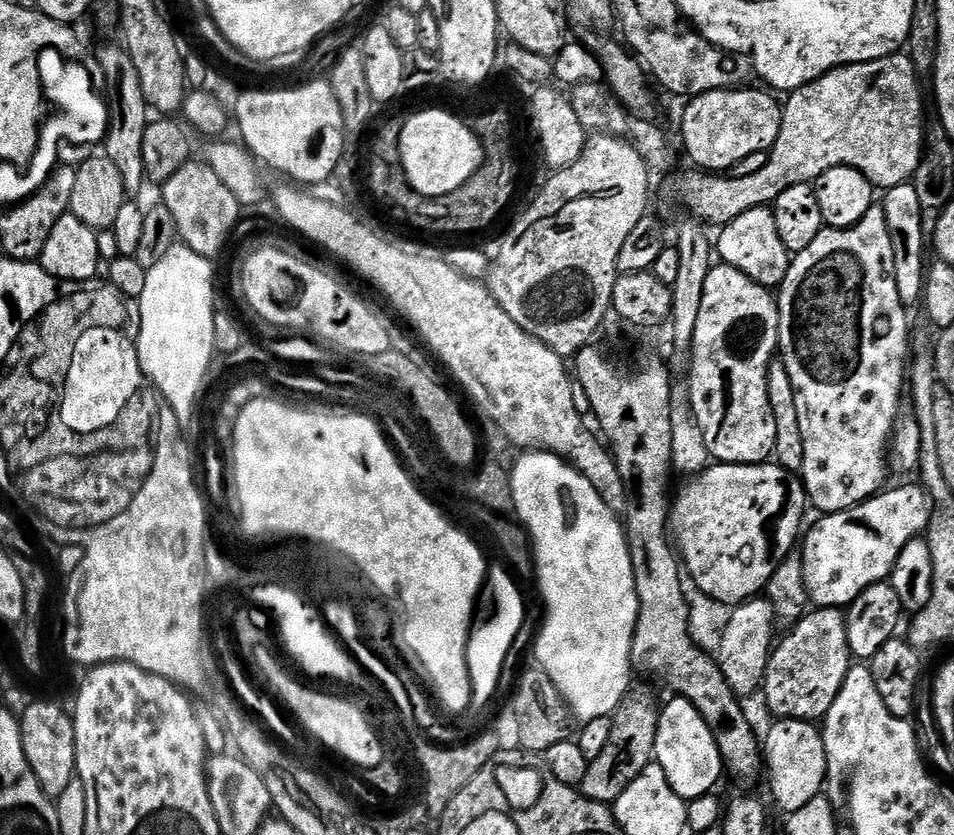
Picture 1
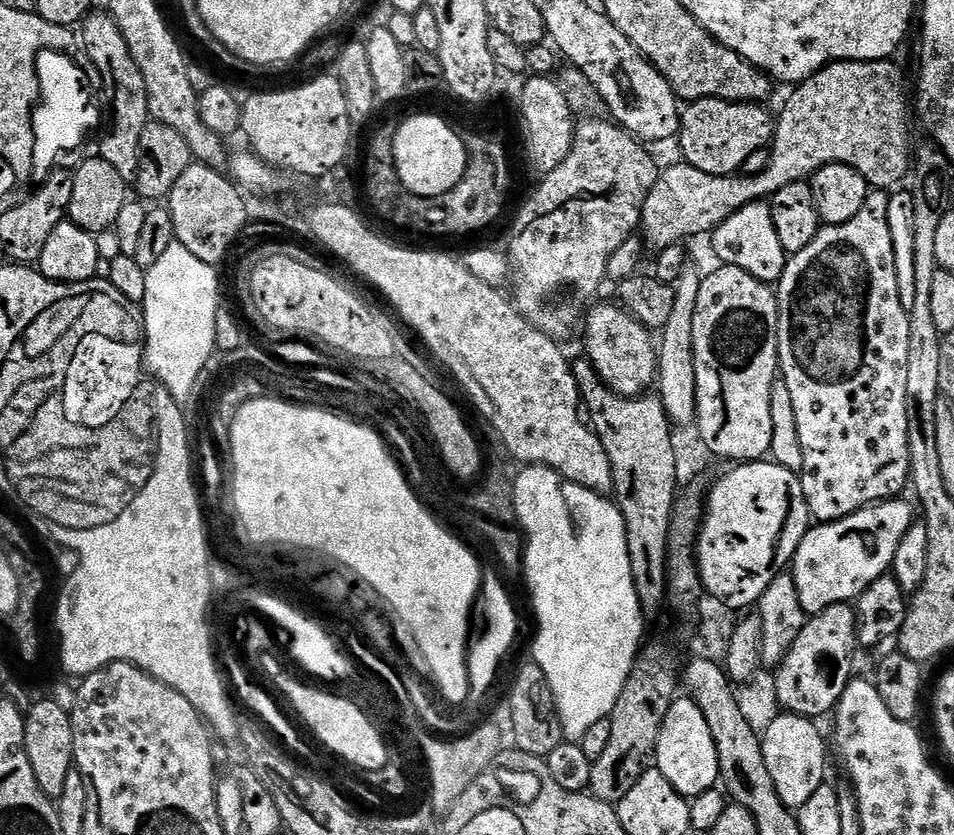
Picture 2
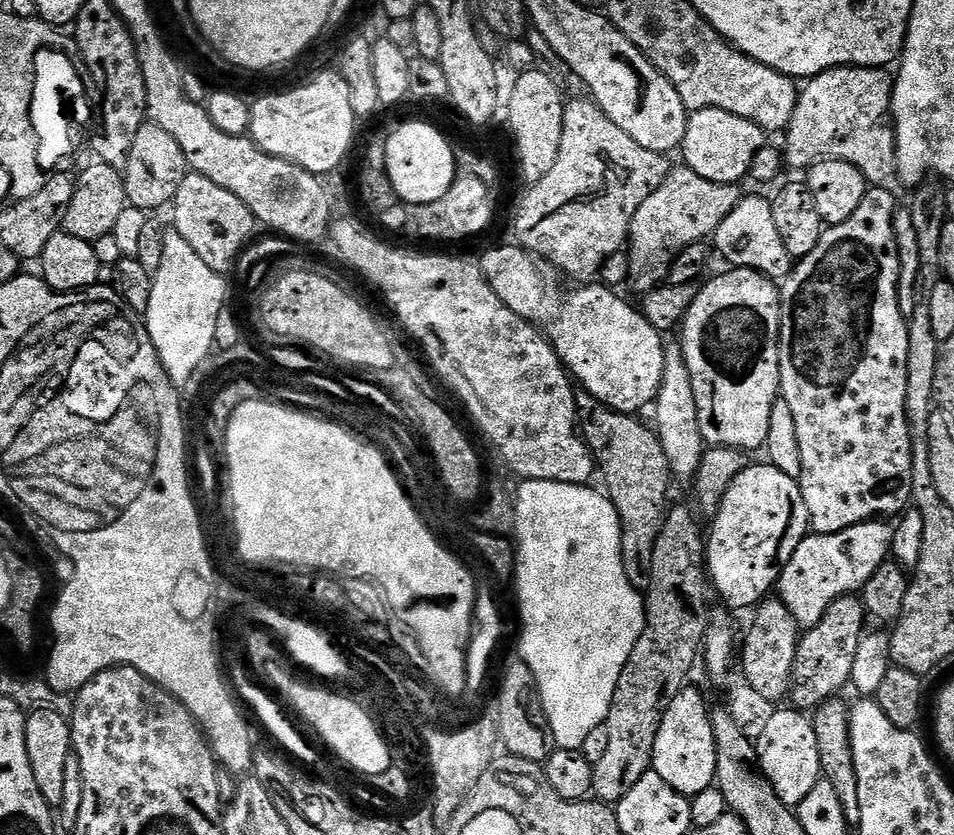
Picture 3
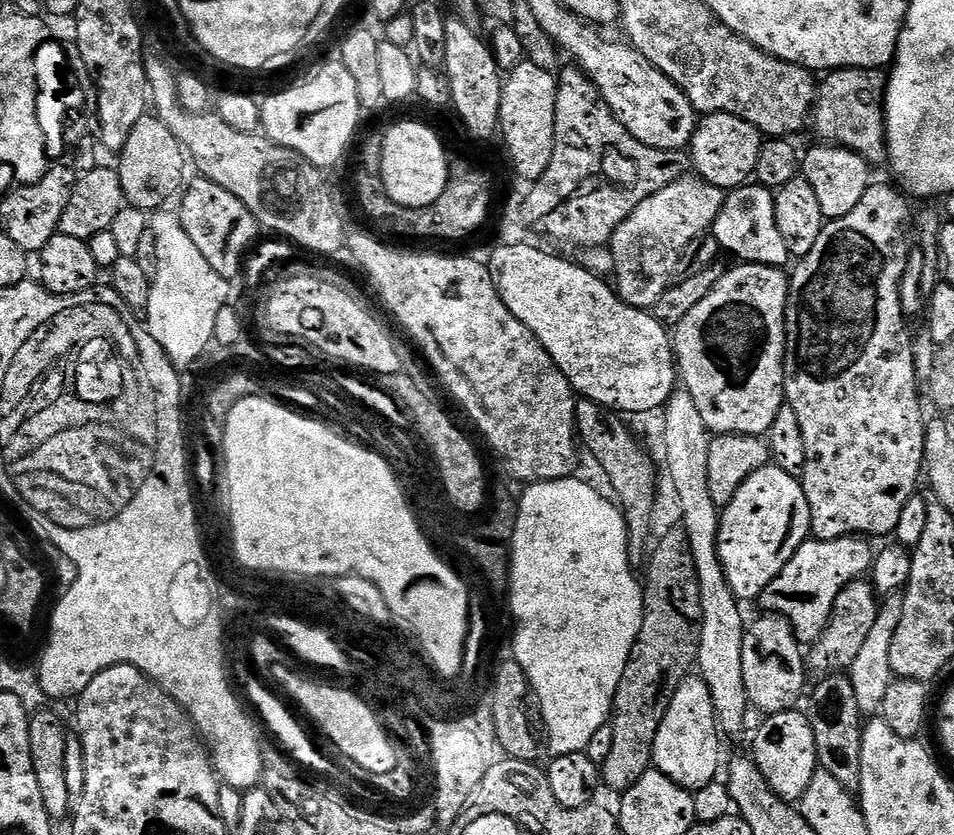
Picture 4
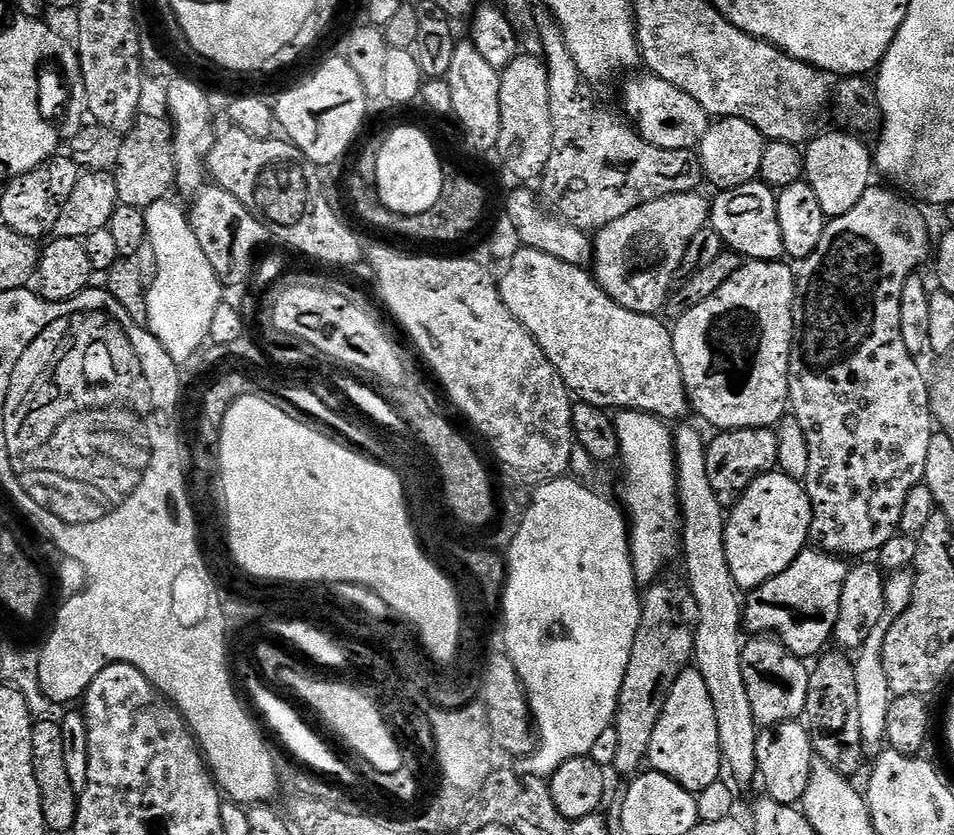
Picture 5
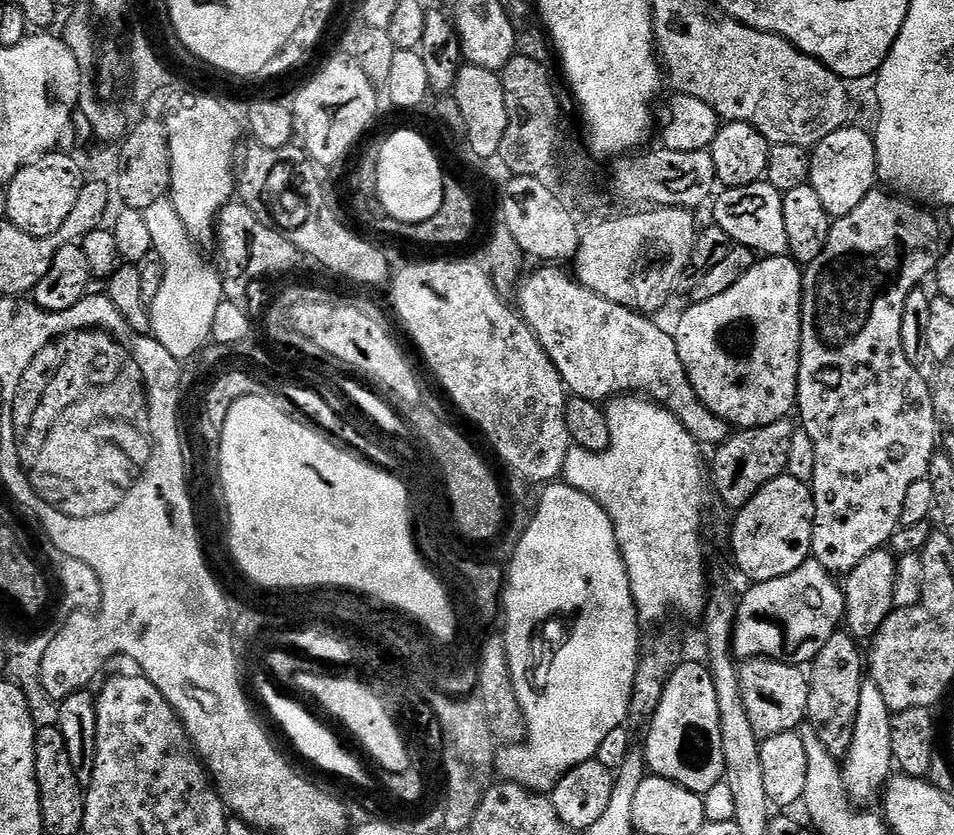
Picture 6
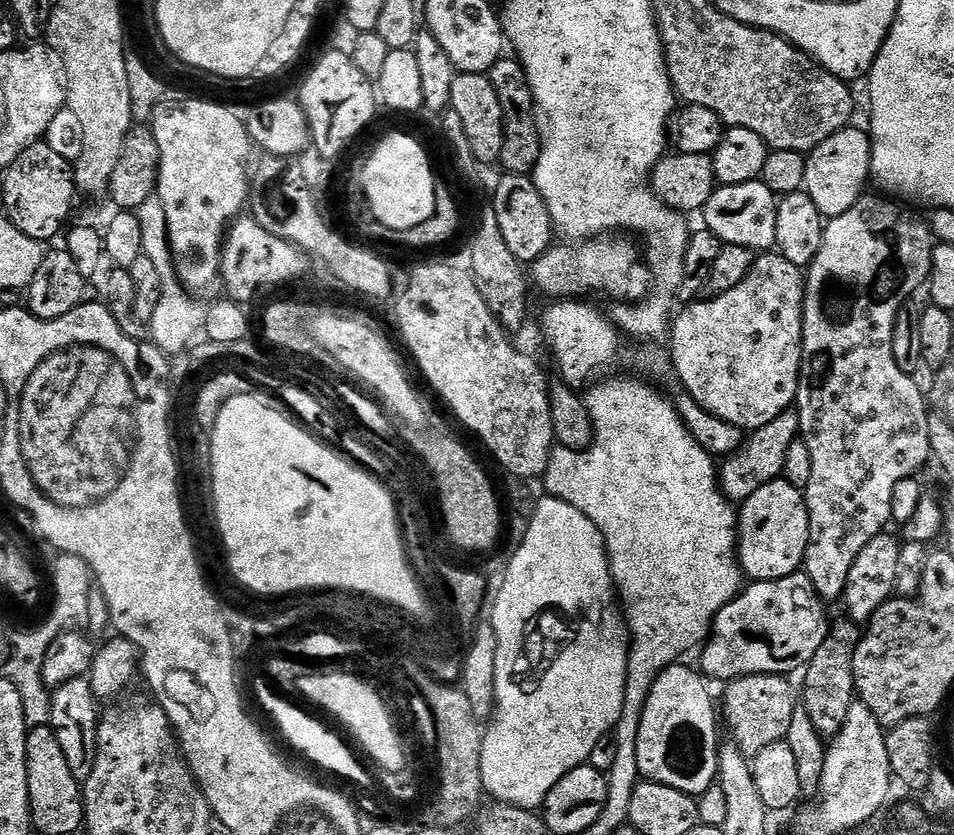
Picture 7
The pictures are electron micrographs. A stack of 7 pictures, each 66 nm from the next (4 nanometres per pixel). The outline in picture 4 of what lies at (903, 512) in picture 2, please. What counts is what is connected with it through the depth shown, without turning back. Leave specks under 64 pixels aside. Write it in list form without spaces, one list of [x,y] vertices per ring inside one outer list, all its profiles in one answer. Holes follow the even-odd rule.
[[[843,536],[837,540],[818,540],[809,538],[804,541],[804,545],[797,550],[794,558],[786,562],[782,574],[766,586],[766,590],[758,597],[759,603],[764,603],[763,611],[768,614],[785,616],[796,630],[796,638],[801,642],[815,642],[820,639],[824,633],[825,626],[828,625],[828,619],[832,617],[834,602],[838,594],[855,580],[861,579],[871,569],[874,563],[874,548],[872,548],[867,539],[863,536]]]

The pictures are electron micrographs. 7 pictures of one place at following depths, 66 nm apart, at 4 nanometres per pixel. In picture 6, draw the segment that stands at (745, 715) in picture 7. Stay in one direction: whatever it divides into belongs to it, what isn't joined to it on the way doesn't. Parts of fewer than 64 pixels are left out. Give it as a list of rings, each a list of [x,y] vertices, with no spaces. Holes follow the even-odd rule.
[[[761,658],[747,661],[739,669],[739,674],[746,718],[750,720],[757,737],[782,734],[801,727],[799,724],[808,715],[808,682],[805,673],[797,665]]]

